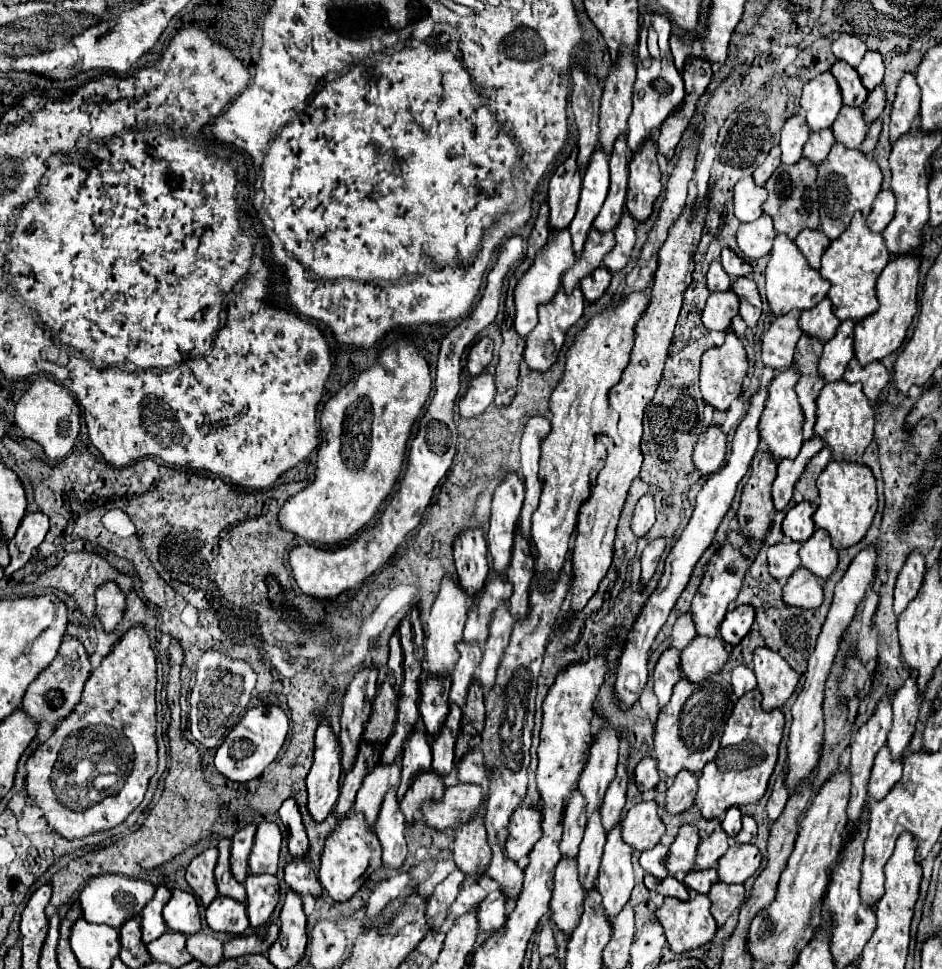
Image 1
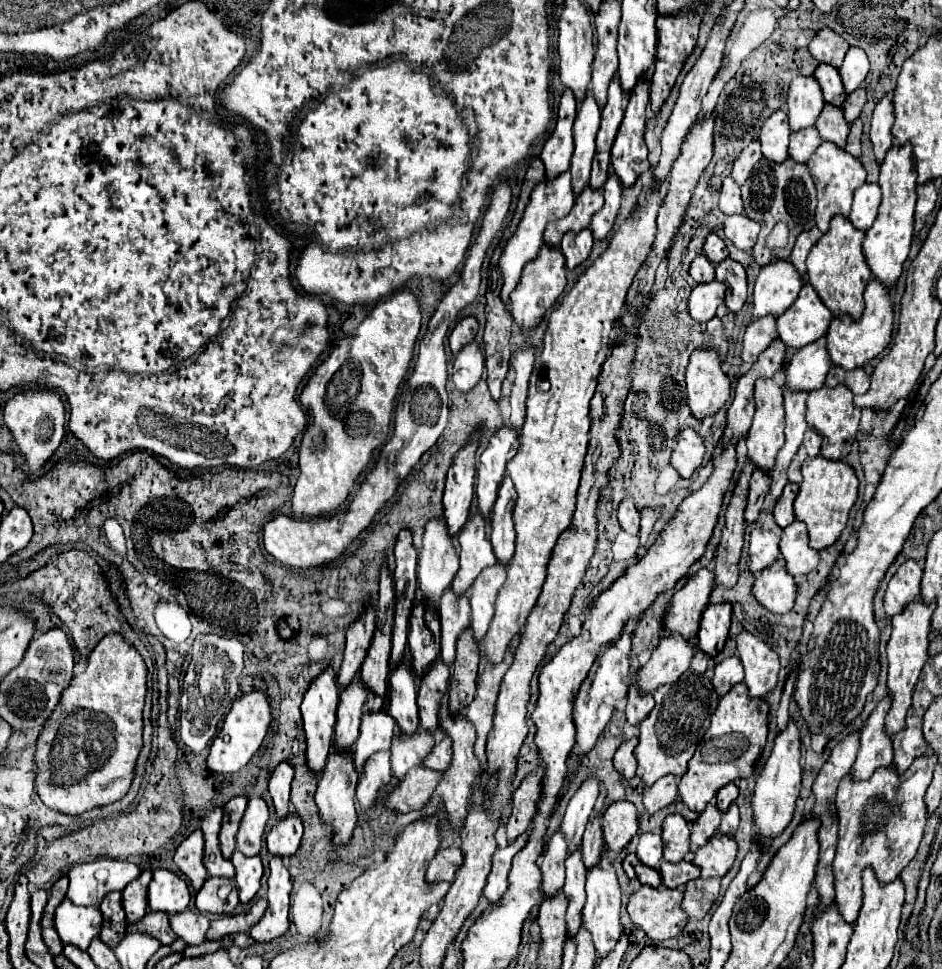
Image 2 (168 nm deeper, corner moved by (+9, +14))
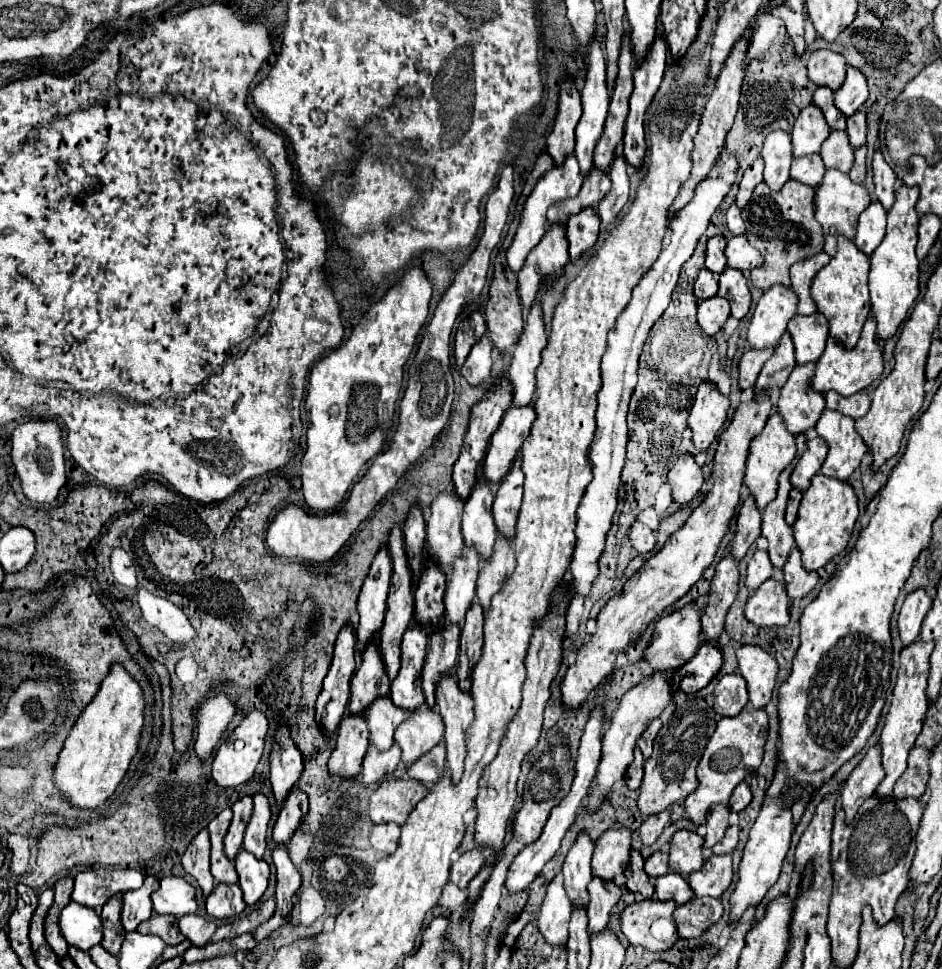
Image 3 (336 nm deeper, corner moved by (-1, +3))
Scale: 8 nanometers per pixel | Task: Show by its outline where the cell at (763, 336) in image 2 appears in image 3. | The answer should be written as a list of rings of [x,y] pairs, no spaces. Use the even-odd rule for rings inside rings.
[[[774,348],[770,350],[746,350],[740,358],[740,364],[738,364],[738,386],[742,390],[746,388],[754,388],[754,382],[764,366],[764,362],[768,360],[768,356],[774,352]]]

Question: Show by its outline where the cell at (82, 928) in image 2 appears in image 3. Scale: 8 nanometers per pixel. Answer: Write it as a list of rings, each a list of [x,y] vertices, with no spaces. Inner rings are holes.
[[[70,900],[60,912],[58,924],[60,924],[62,936],[74,948],[88,952],[92,946],[100,944],[100,936],[102,936],[100,916],[92,908],[86,908]]]

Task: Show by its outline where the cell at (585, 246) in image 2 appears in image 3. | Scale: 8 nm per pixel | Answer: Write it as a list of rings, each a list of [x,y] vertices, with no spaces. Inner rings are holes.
[[[582,208],[582,212],[574,214],[566,222],[566,238],[570,260],[578,260],[580,254],[596,244],[600,218],[594,208]]]

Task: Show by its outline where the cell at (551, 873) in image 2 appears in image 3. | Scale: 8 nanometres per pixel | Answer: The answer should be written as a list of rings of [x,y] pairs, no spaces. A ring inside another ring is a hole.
[[[558,874],[550,884],[546,898],[540,906],[538,914],[538,930],[550,946],[564,946],[568,940],[568,922],[570,922],[572,906],[568,904],[568,896],[564,892],[564,878]]]

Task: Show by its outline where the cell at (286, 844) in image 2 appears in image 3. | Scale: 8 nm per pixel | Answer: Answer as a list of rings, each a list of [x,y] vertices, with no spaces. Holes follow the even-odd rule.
[[[294,786],[280,806],[274,824],[274,840],[278,844],[288,844],[306,812],[308,812],[308,796],[298,786]]]

